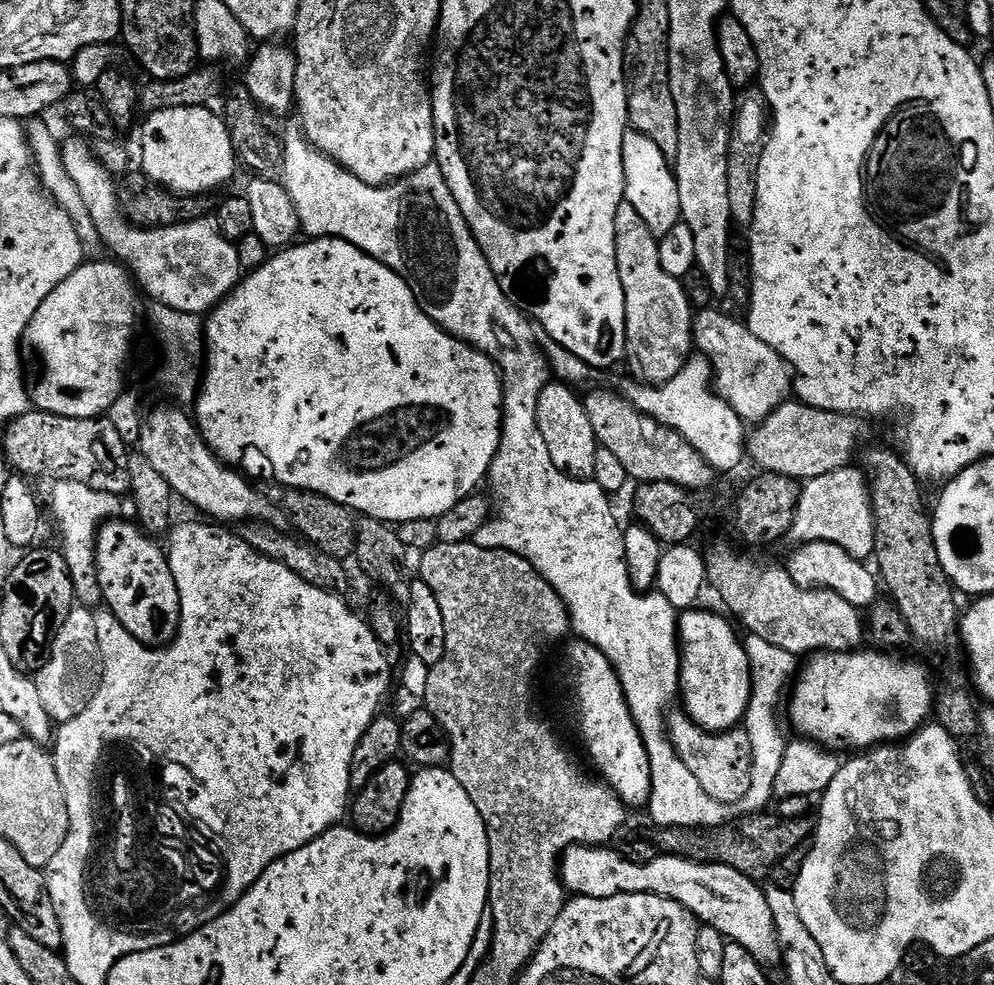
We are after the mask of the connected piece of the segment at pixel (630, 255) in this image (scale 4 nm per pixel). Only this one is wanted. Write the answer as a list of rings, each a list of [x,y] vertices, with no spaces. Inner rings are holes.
[[[627,202],[618,206],[618,218],[614,218],[614,234],[618,274],[622,278],[622,290],[626,298],[626,334],[630,360],[636,363],[636,368],[640,371],[639,379],[643,383],[659,386],[670,382],[670,378],[681,372],[693,355],[694,309],[688,303],[683,283],[662,268],[659,257],[660,240],[652,233],[650,226],[642,222],[642,214],[638,214],[638,210],[634,210],[634,206]]]

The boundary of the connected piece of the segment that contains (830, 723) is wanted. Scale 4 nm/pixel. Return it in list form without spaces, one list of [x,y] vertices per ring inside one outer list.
[[[864,651],[817,652],[807,661],[809,664],[805,668],[803,665],[799,669],[786,712],[792,715],[792,724],[800,731],[797,733],[801,737],[829,750],[871,750],[877,746],[903,742],[929,723],[934,712],[934,680],[928,677],[927,670],[916,660],[899,660],[896,657],[899,655],[887,651]]]

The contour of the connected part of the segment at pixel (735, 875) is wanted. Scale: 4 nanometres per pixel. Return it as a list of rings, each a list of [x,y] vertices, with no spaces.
[[[584,844],[566,849],[560,862],[560,878],[564,881],[565,889],[569,893],[590,898],[614,898],[618,894],[654,894],[664,896],[667,900],[677,900],[682,906],[686,906],[686,910],[696,915],[701,925],[718,930],[725,941],[740,944],[759,964],[771,966],[781,963],[782,947],[774,924],[774,914],[770,910],[767,891],[763,887],[760,889],[761,885],[757,881],[728,864],[688,860],[684,856],[667,854],[660,854],[654,861],[639,864],[628,861],[620,850],[611,852],[612,850],[608,846],[588,847]]]

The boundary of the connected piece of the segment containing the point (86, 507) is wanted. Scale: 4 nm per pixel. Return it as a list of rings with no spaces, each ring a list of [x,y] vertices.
[[[58,480],[51,485],[52,512],[60,523],[60,532],[64,535],[62,551],[66,558],[66,566],[70,570],[70,578],[74,582],[76,604],[95,609],[103,601],[102,586],[96,573],[96,533],[100,531],[102,522],[119,517],[121,497],[106,494],[102,490],[90,490],[82,482]]]

